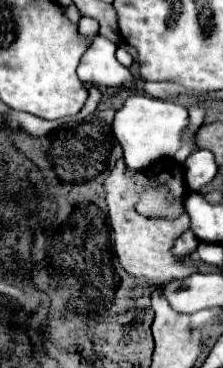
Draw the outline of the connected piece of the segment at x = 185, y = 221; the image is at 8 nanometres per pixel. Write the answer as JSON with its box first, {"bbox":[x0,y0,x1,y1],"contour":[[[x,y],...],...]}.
{"bbox":[106,160,196,284],"contour":[[[120,160],[106,180],[106,192],[108,192],[106,202],[108,202],[108,210],[110,210],[110,224],[114,230],[116,254],[118,254],[120,264],[126,268],[128,274],[144,276],[158,284],[166,284],[172,278],[190,276],[192,272],[196,272],[192,266],[192,260],[174,260],[174,256],[170,256],[170,244],[174,242],[174,236],[178,236],[178,232],[182,232],[182,228],[188,228],[190,218],[184,214],[178,220],[168,222],[168,220],[150,220],[146,216],[140,216],[134,210],[134,204],[138,202],[138,190],[124,176],[124,170],[126,170],[126,164]]]}

